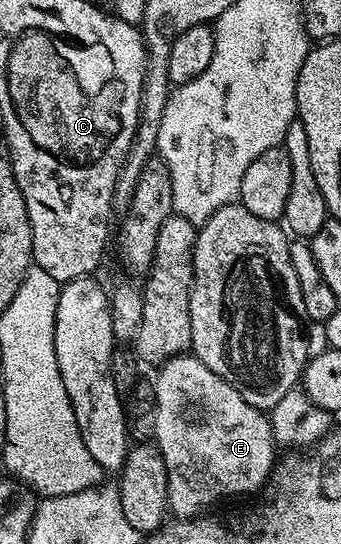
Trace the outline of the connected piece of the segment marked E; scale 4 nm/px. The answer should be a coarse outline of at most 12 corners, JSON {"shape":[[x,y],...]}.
{"shape":[[191,354],[159,365],[171,515],[267,485],[271,419]]}

